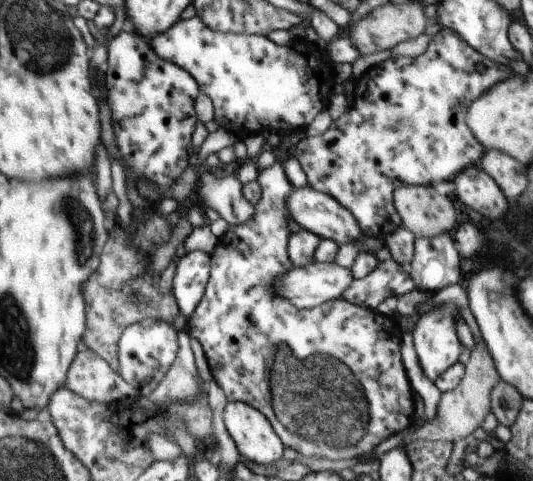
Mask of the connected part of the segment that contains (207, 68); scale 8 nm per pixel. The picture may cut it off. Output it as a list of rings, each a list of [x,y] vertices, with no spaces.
[[[192,16],[187,20],[177,22],[168,32],[163,32],[163,34],[156,36],[151,41],[151,44],[161,60],[173,62],[173,64],[177,64],[179,68],[183,68],[185,72],[191,74],[193,80],[195,80],[199,86],[200,94],[205,94],[205,96],[211,100],[213,108],[213,118],[211,118],[211,121],[216,124],[217,129],[232,131],[234,134],[239,134],[240,136],[257,135],[259,133],[265,135],[271,132],[282,135],[284,133],[295,132],[296,130],[305,130],[313,118],[317,116],[317,112],[323,108],[323,100],[321,100],[321,98],[323,98],[323,96],[325,96],[325,98],[329,96],[329,94],[323,94],[323,92],[321,92],[321,78],[323,78],[323,76],[331,76],[331,72],[333,71],[332,65],[325,57],[322,45],[313,39],[309,41],[290,39],[285,45],[277,45],[273,44],[273,42],[268,40],[265,36],[244,33],[223,33],[209,30],[197,16]]]

